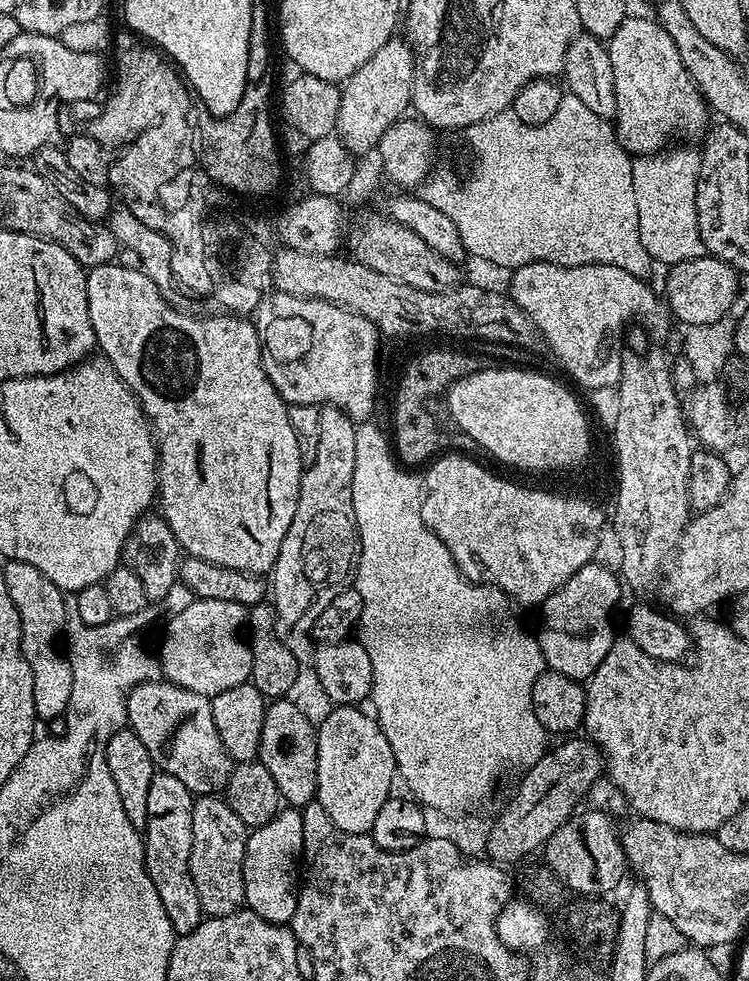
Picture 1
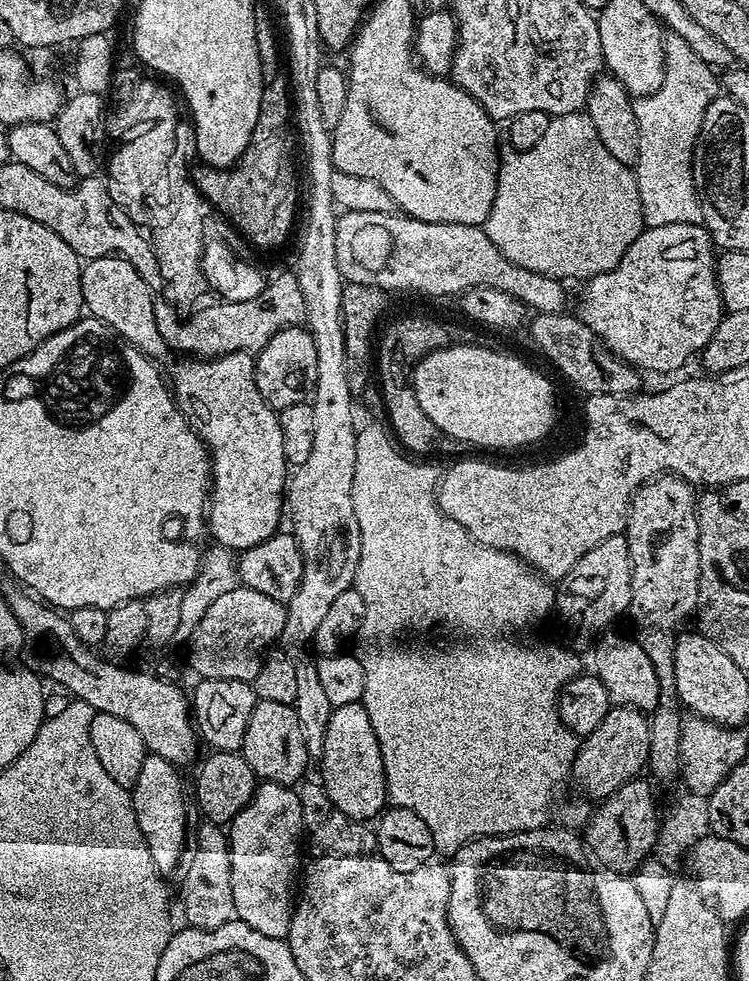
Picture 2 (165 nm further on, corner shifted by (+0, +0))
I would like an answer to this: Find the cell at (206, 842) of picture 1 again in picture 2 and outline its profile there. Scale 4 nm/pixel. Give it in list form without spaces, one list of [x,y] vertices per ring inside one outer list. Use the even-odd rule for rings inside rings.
[[[201,823],[196,832],[196,849],[192,861],[184,872],[184,885],[180,896],[184,899],[184,916],[189,925],[202,930],[214,930],[226,926],[236,915],[234,890],[230,886],[230,846],[227,831],[221,825]]]

